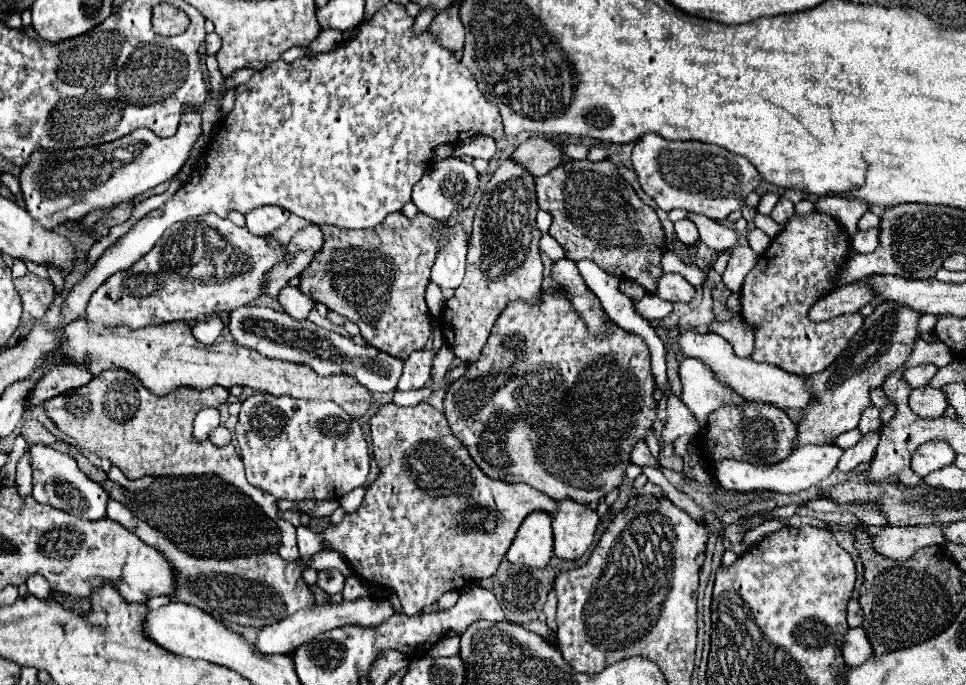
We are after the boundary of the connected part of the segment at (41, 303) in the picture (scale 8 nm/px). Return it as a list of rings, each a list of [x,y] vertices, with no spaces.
[[[27,272],[23,278],[15,280],[15,288],[23,300],[23,316],[21,316],[21,326],[31,326],[39,322],[45,312],[49,310],[55,290],[51,280],[39,278],[31,272]]]

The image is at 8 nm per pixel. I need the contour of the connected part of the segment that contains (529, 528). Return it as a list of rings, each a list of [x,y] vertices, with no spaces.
[[[545,512],[529,514],[517,536],[507,550],[507,560],[511,564],[525,564],[533,568],[543,568],[553,556],[553,532],[551,516]]]

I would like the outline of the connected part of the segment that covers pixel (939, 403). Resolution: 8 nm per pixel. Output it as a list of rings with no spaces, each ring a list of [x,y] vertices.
[[[917,388],[909,394],[909,408],[919,418],[939,418],[943,416],[947,404],[945,396],[941,396],[941,390],[937,388]]]

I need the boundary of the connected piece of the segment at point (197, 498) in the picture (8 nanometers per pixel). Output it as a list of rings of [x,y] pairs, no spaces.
[[[27,420],[21,428],[21,436],[27,444],[45,444],[59,452],[69,452],[81,468],[85,476],[101,484],[111,498],[129,504],[139,502],[137,518],[155,526],[163,534],[167,534],[177,548],[185,552],[193,552],[193,556],[213,556],[213,558],[231,558],[231,556],[251,556],[251,554],[271,554],[277,552],[281,544],[279,526],[257,506],[247,494],[243,494],[233,484],[227,484],[215,474],[205,476],[161,476],[155,480],[155,488],[145,492],[129,492],[117,482],[107,478],[107,472],[95,468],[81,450],[71,444],[61,442],[49,430],[45,430],[37,420]]]

